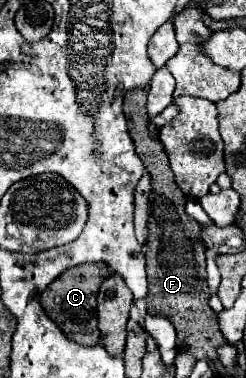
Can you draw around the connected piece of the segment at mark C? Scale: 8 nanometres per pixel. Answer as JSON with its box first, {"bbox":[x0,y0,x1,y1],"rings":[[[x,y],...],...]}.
{"bbox":[40,261,108,345],"rings":[[[104,261],[98,263],[84,263],[72,269],[66,269],[60,277],[56,277],[48,289],[40,295],[40,303],[48,317],[76,343],[80,345],[96,345],[100,343],[98,319],[96,319],[96,293],[102,281],[108,277],[108,265]]]}

